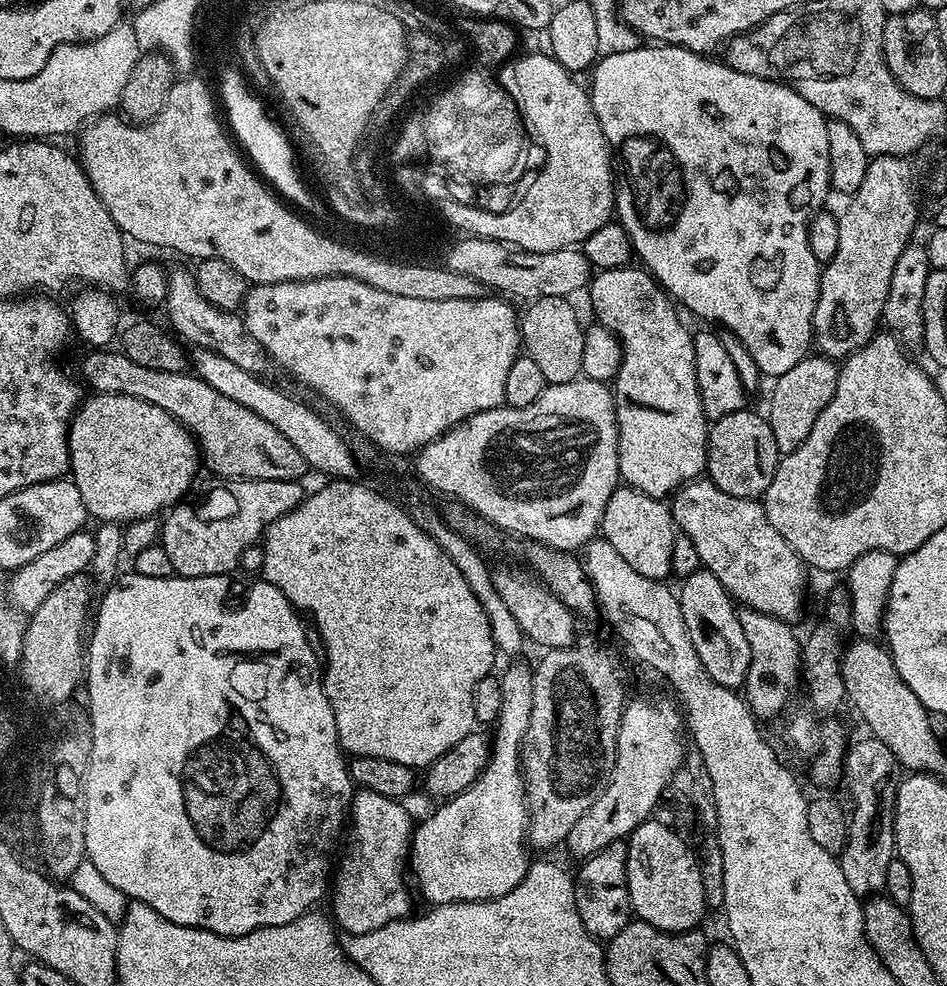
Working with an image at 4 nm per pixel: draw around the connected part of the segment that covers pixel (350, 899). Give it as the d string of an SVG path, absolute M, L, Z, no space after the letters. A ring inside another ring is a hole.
M360 788L352 797L350 809L350 828L352 824L352 837L348 840L348 853L339 857L334 868L334 879L330 884L330 900L332 896L332 912L335 923L345 933L357 936L366 934L370 930L378 930L395 920L405 919L413 911L412 900L404 889L404 876L400 871L406 868L406 853L409 851L414 819L403 808L400 800L386 798L386 794L378 794L374 790Z

